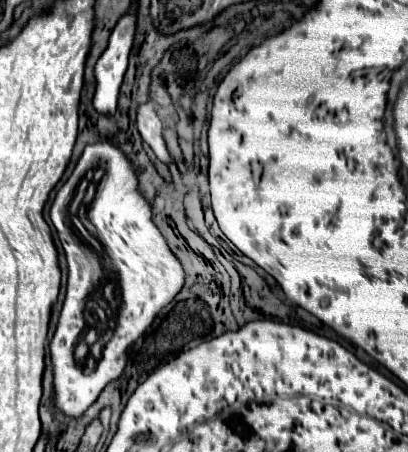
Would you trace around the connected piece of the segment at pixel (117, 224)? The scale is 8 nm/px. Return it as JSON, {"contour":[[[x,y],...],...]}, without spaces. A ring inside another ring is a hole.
{"contour":[[[107,140],[85,146],[73,174],[53,200],[50,219],[57,228],[68,266],[67,294],[49,342],[55,408],[67,418],[81,418],[101,390],[123,376],[131,344],[151,328],[161,310],[183,290],[187,274],[153,222],[153,206],[139,190],[133,162]],[[97,196],[107,198],[109,206],[101,206],[101,200],[99,206],[93,206]],[[73,198],[81,198],[81,206],[69,206]],[[87,224],[95,228],[93,240],[101,242],[102,254],[97,254],[92,249],[95,246],[83,236]]]}

